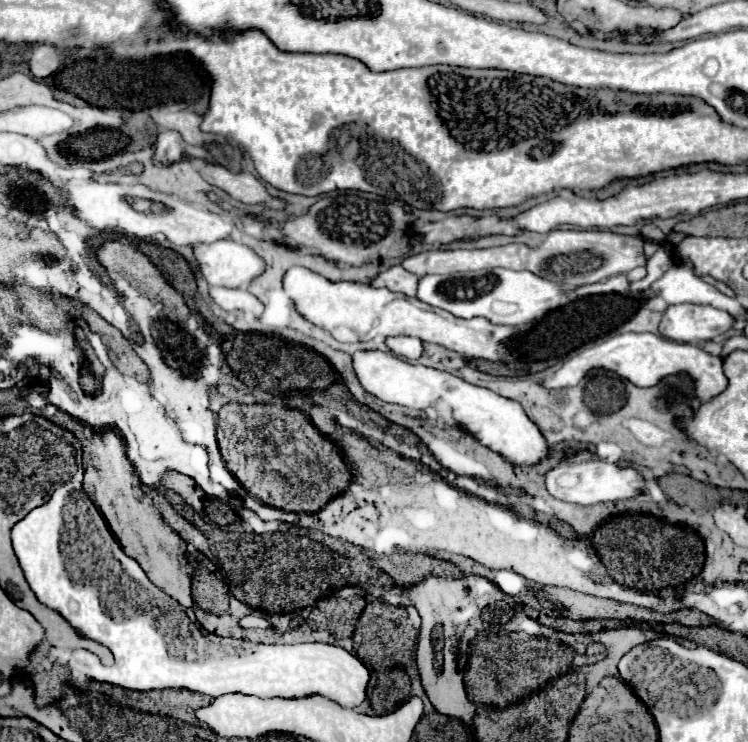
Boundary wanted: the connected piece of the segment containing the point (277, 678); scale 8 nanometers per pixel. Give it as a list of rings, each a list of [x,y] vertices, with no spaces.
[[[82,468],[72,480],[56,486],[44,504],[32,508],[20,522],[16,522],[16,526],[12,526],[12,548],[28,586],[40,604],[56,610],[78,632],[78,636],[104,644],[114,654],[114,666],[102,666],[98,656],[88,650],[72,652],[72,658],[68,660],[70,670],[90,680],[116,684],[128,690],[186,688],[208,696],[220,696],[228,692],[254,694],[260,698],[298,698],[306,694],[324,694],[346,708],[354,708],[366,698],[370,672],[352,652],[346,652],[340,646],[320,642],[270,646],[254,644],[250,640],[222,638],[204,630],[190,608],[180,606],[174,598],[154,586],[140,564],[124,554],[106,520],[84,494]]]

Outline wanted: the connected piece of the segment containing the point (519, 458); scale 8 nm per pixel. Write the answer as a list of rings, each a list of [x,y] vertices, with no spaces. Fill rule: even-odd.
[[[356,352],[354,370],[360,384],[376,398],[412,410],[432,408],[446,426],[458,426],[472,434],[482,446],[500,454],[512,466],[534,466],[548,458],[550,450],[538,426],[526,416],[516,400],[504,398],[488,388],[464,382],[458,376],[410,364],[388,352]]]

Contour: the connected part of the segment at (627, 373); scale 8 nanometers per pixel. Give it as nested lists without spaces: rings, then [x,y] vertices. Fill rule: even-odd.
[[[626,332],[626,334],[614,336],[608,342],[596,344],[596,346],[580,352],[578,356],[568,360],[556,372],[556,376],[544,380],[544,386],[550,386],[550,388],[576,386],[586,376],[586,372],[590,372],[592,368],[612,370],[620,378],[626,378],[632,384],[642,386],[642,388],[658,384],[664,376],[684,372],[696,382],[696,396],[704,402],[710,402],[712,398],[716,398],[716,394],[722,394],[728,386],[728,378],[722,372],[722,358],[706,354],[702,348],[696,348],[696,346],[690,346],[690,344],[670,342],[670,340],[666,340],[662,336],[656,336],[656,334],[638,334],[638,332]]]

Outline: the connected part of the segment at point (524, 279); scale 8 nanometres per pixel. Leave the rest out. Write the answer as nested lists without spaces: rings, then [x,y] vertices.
[[[506,268],[492,270],[476,270],[468,274],[434,274],[420,278],[418,284],[418,300],[448,310],[458,318],[474,318],[482,316],[492,324],[510,324],[520,326],[524,330],[536,326],[544,314],[558,310],[568,304],[568,286],[544,280],[532,272],[516,272]]]

